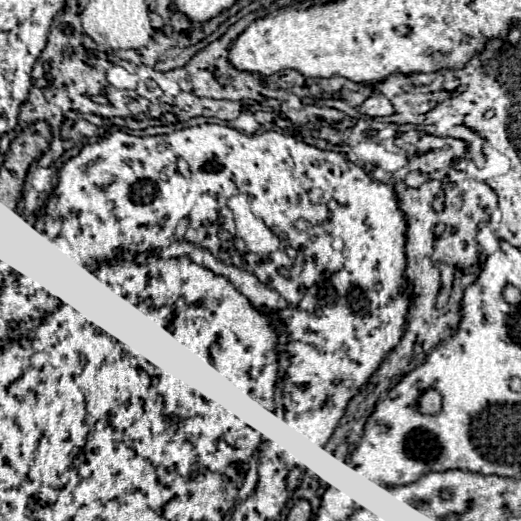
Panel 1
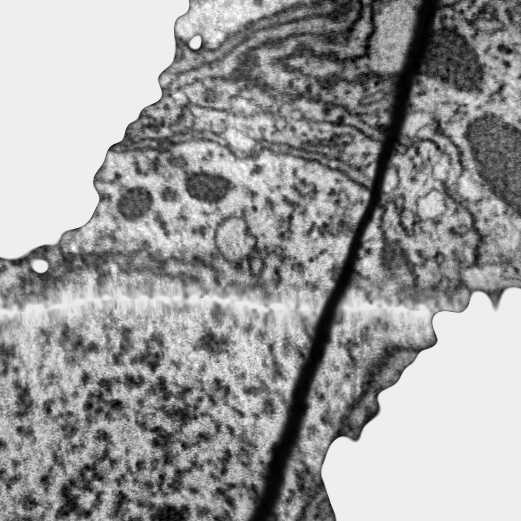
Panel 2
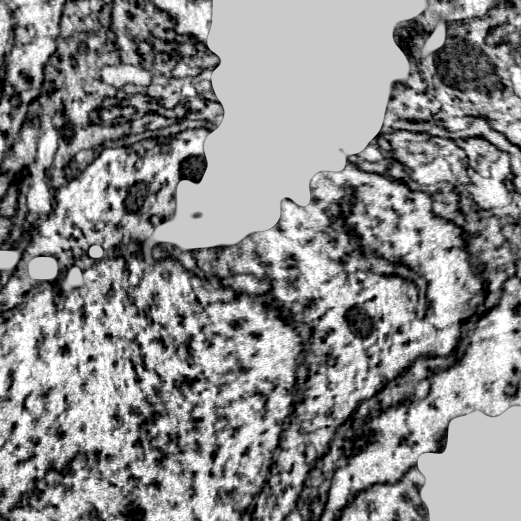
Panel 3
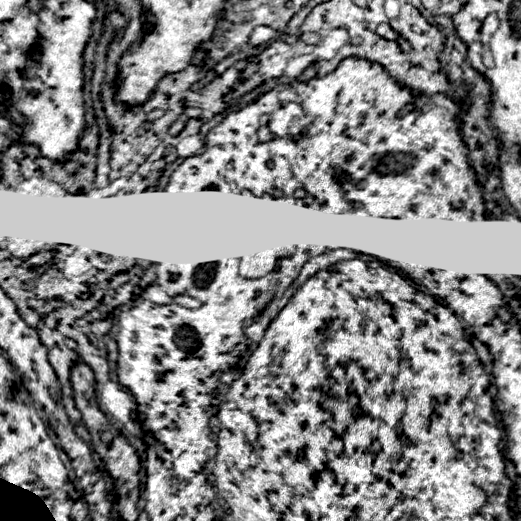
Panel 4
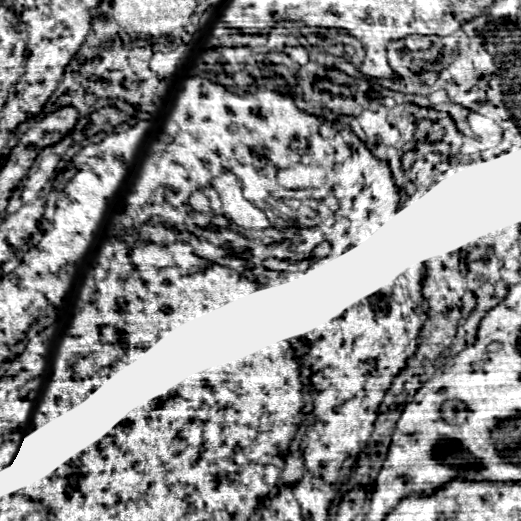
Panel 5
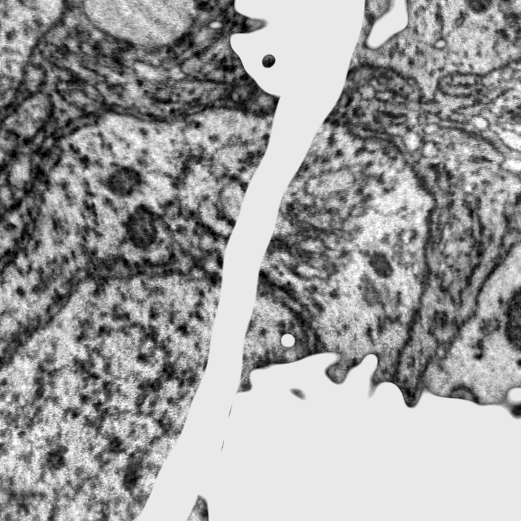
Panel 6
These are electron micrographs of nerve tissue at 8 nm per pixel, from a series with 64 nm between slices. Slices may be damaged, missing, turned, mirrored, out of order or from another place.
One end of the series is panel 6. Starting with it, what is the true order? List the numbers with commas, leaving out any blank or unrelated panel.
6, 5, 1, 4, 2, 3

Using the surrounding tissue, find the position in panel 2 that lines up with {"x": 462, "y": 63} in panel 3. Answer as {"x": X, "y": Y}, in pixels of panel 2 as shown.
{"x": 436, "y": 43}

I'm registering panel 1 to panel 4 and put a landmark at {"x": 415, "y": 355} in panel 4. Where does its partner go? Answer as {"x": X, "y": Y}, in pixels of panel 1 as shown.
{"x": 211, "y": 427}

